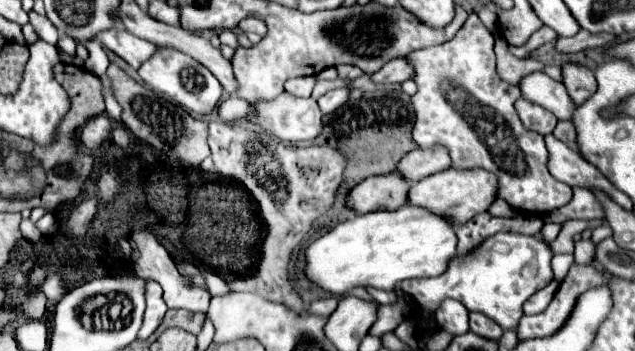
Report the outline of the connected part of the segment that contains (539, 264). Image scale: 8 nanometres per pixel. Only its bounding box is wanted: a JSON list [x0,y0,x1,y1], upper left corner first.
[400,233,552,335]

